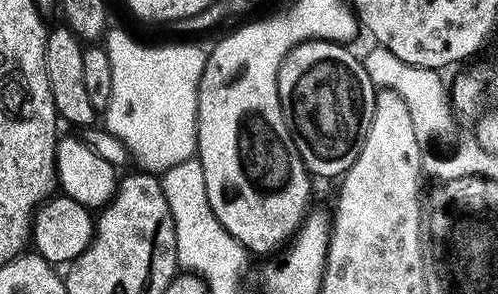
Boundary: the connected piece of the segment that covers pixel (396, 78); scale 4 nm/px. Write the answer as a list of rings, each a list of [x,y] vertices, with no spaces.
[[[375,45],[368,54],[363,55],[362,61],[369,77],[375,82],[375,85],[386,88],[390,87],[404,98],[405,105],[408,106],[408,112],[412,115],[412,128],[415,131],[417,145],[421,150],[422,169],[427,174],[433,174],[437,181],[444,181],[464,177],[464,175],[473,173],[475,168],[472,163],[464,160],[459,165],[456,162],[450,162],[442,156],[431,153],[434,150],[434,134],[442,129],[446,130],[450,126],[451,118],[454,118],[453,105],[450,103],[449,89],[446,82],[443,82],[443,76],[437,69],[426,67],[413,67],[405,63],[402,59],[396,58],[391,51],[382,45]]]

